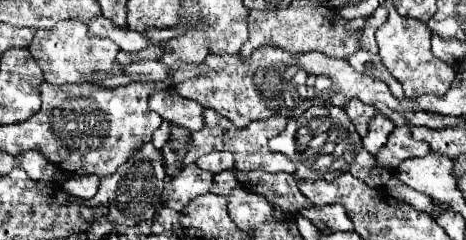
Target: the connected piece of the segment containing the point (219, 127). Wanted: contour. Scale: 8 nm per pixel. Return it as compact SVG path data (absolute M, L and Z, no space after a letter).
M206 109L204 121L206 121L204 129L190 135L190 151L188 151L186 157L184 157L184 165L178 165L178 161L174 161L174 151L170 149L170 143L164 145L162 155L164 155L164 159L166 159L164 165L166 165L166 173L168 173L168 175L174 175L176 171L184 169L186 165L196 163L204 153L212 153L212 151L216 151L216 149L234 153L236 169L238 169L238 171L258 171L258 169L260 169L260 171L268 171L268 173L280 173L280 171L286 171L286 173L290 173L290 175L296 173L294 163L292 163L290 159L286 159L286 155L272 153L272 151L268 149L268 139L280 135L280 131L286 127L286 121L288 121L286 117L274 115L274 117L268 117L268 119L254 121L254 123L250 123L250 125L244 127L244 129L238 129L230 119L222 117L220 113L214 113L212 109Z

